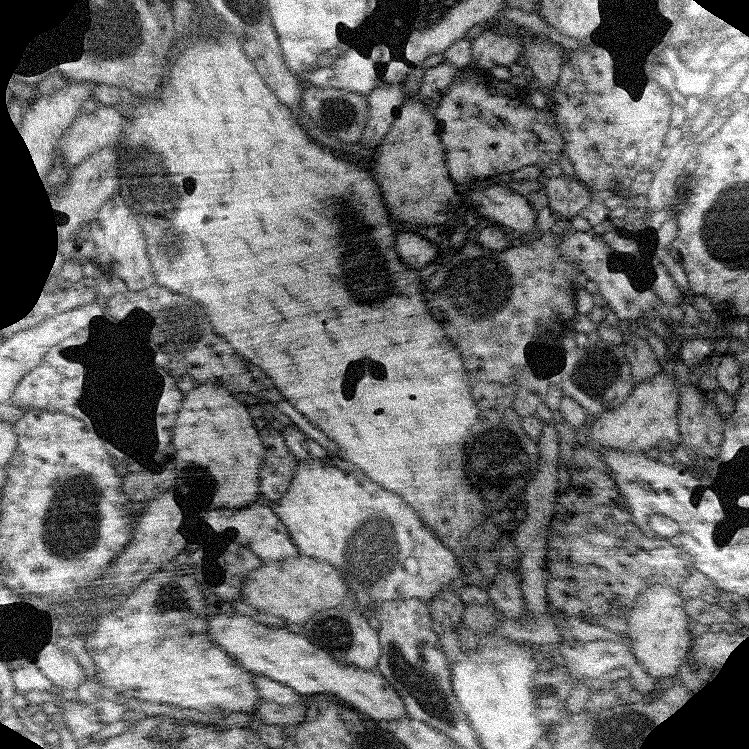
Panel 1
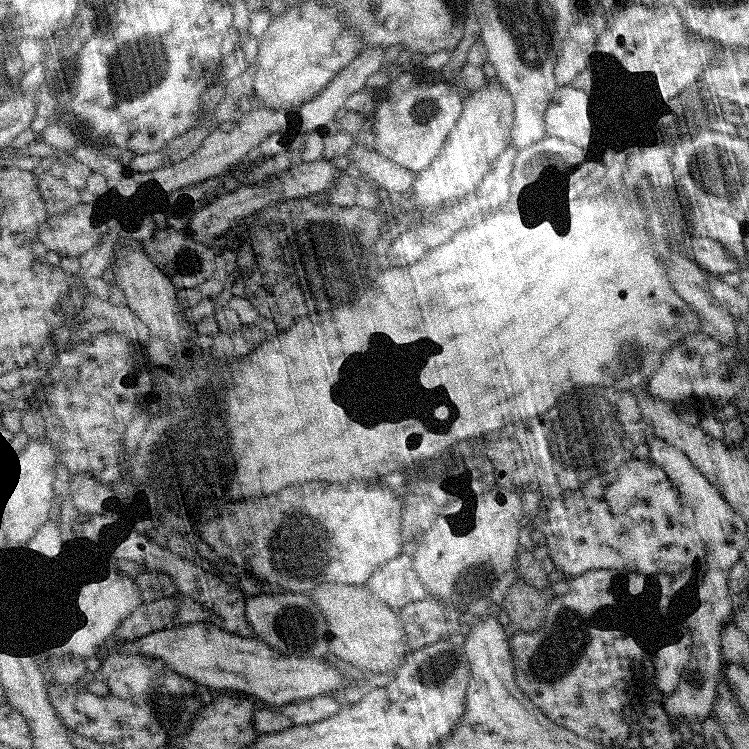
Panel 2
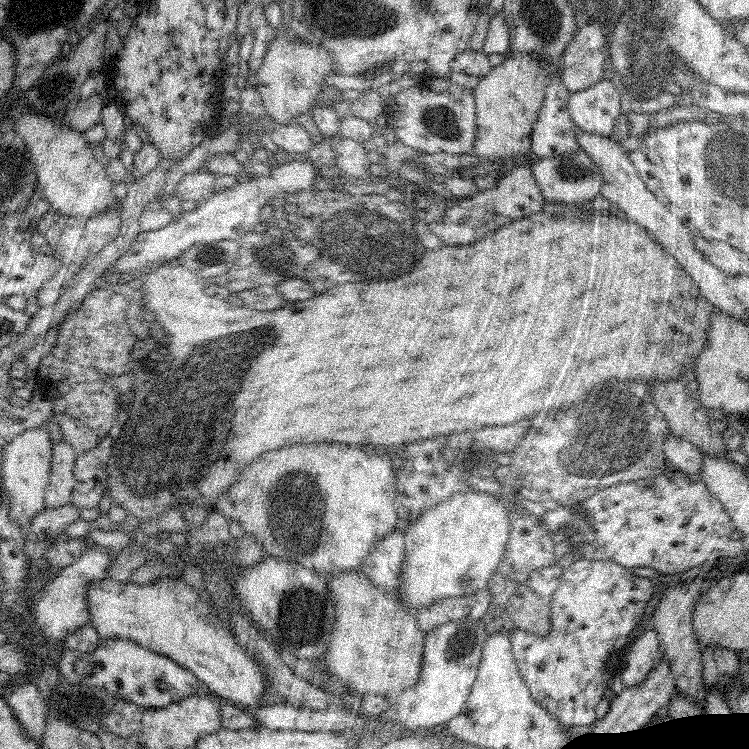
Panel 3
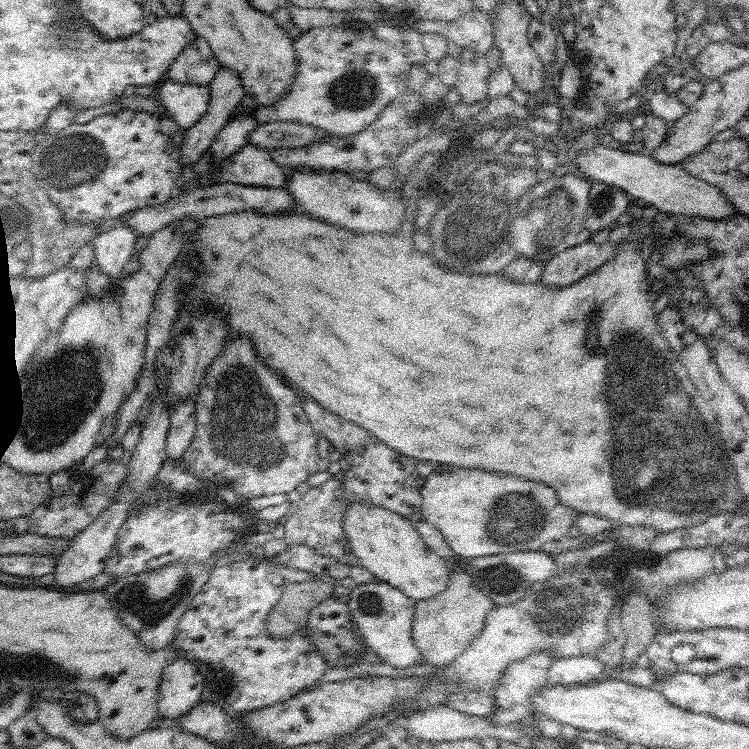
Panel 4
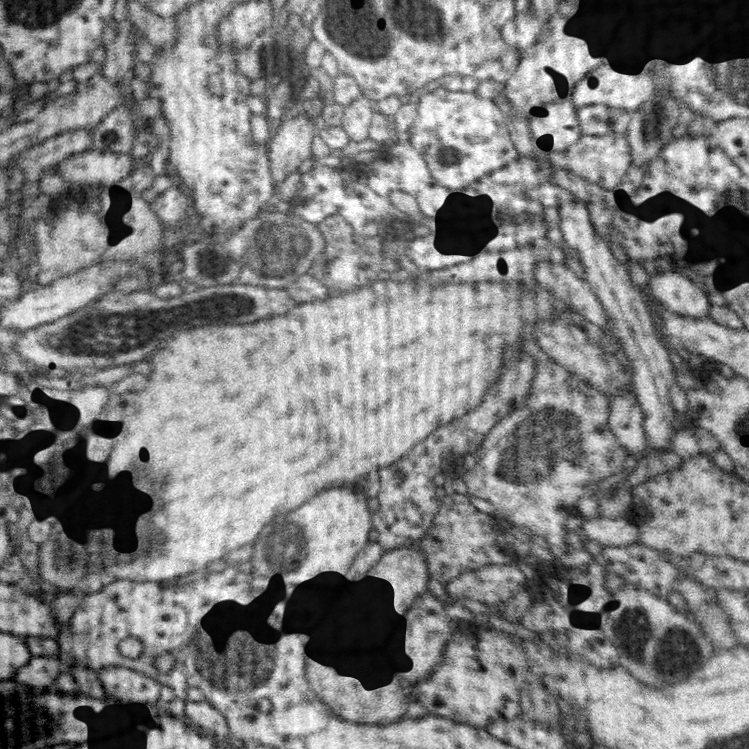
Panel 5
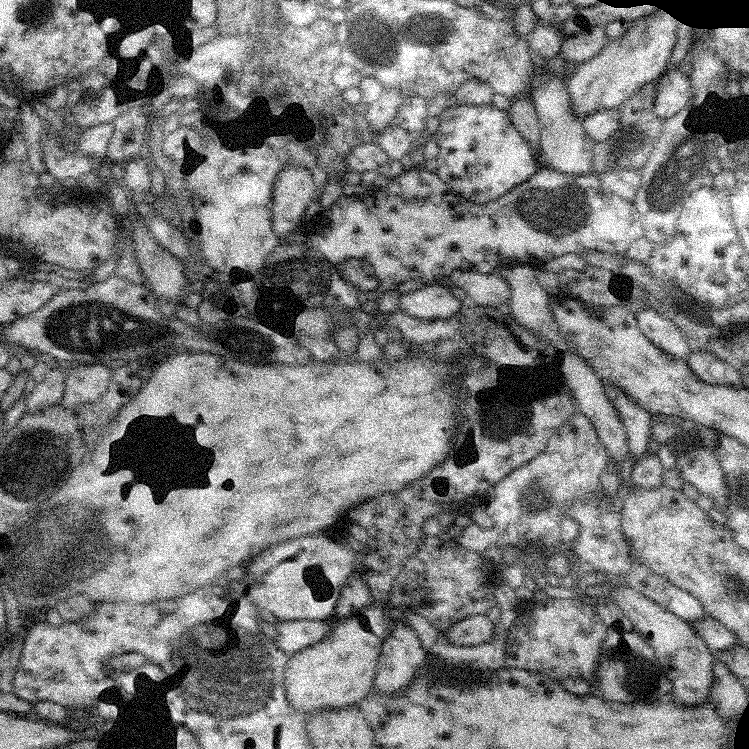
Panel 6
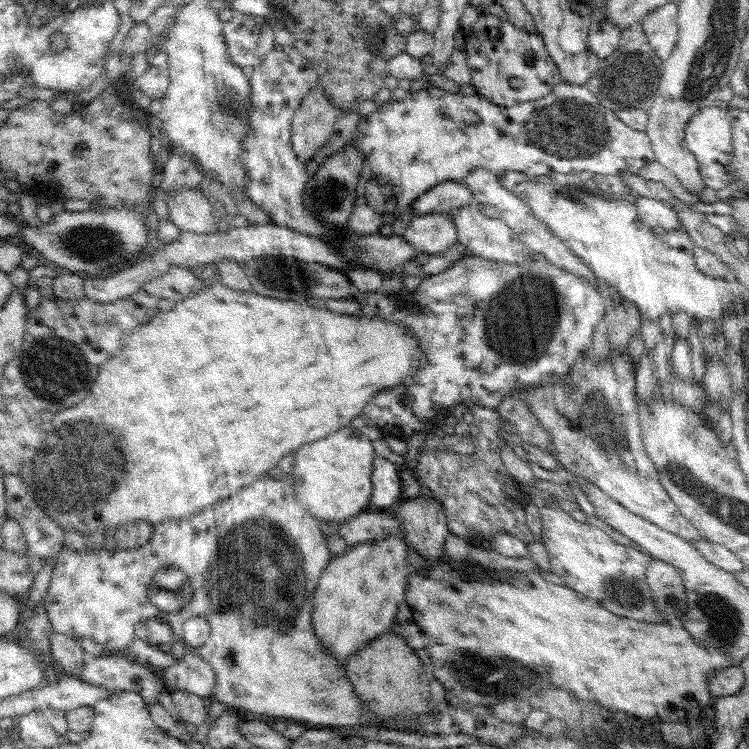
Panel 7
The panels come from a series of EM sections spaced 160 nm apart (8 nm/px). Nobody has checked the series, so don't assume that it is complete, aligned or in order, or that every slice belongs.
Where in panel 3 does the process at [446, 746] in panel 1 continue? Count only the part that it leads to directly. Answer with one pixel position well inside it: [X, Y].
[144, 679]

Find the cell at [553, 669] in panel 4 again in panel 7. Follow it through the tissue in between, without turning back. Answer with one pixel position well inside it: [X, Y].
[192, 676]

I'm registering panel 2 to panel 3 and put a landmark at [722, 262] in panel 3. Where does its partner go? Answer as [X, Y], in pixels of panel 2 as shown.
[681, 254]

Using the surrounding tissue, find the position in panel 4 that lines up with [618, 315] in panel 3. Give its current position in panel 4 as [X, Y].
[222, 286]

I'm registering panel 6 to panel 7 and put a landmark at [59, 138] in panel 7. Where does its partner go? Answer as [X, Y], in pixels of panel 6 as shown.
[43, 220]

